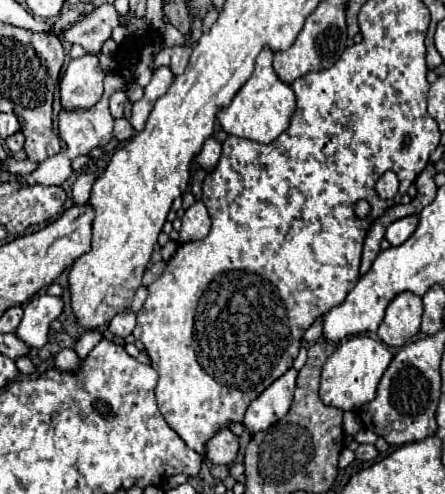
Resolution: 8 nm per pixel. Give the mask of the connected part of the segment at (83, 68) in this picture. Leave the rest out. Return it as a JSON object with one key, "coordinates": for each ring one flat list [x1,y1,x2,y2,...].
{"coordinates":[[97,55,73,59,61,77,61,105,65,111,93,107,103,95,105,73,99,67]]}

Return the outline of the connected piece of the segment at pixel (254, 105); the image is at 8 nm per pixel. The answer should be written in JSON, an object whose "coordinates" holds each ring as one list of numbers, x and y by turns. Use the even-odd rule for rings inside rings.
{"coordinates":[[263,49,255,61,255,71,249,77,249,81,237,91,231,105,217,115,227,135,251,139,257,143,271,143,289,127,295,111,295,93,289,85,279,81,271,61,273,61,273,53,269,49]]}

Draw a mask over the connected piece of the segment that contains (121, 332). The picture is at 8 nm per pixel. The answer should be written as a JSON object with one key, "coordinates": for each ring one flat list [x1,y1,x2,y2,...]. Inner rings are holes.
{"coordinates":[[125,309,111,319,109,329,111,329,111,333,115,333,119,337,127,337,127,335,133,333,135,323,137,323,137,315,133,313,133,309]]}

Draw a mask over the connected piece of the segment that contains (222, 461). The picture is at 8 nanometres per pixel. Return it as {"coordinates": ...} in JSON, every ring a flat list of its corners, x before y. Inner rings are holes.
{"coordinates":[[229,429,219,431,207,443,207,459,213,465,231,465,235,461,237,453,239,453,239,441]]}

